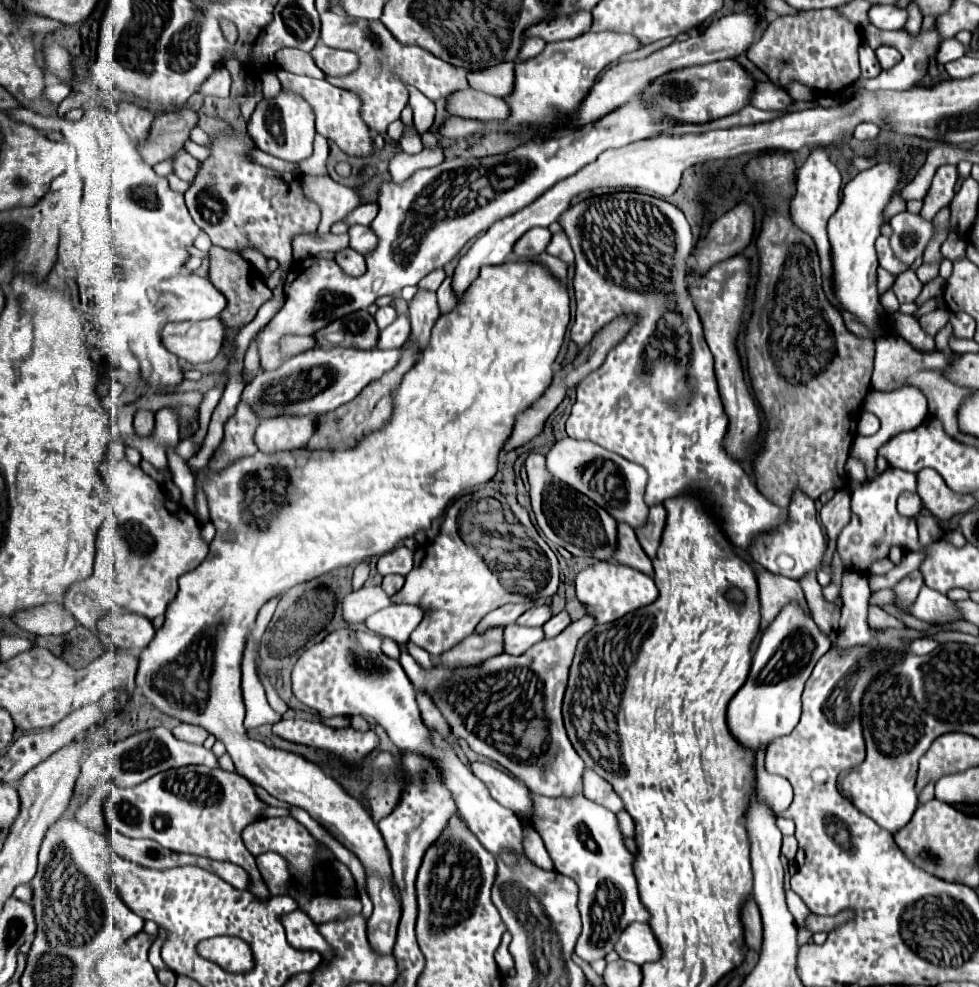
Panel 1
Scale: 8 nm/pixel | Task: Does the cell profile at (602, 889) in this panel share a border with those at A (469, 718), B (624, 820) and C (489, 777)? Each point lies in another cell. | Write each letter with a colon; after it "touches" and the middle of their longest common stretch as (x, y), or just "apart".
A: touches (553, 796)
B: touches (617, 825)
C: touches (533, 806)

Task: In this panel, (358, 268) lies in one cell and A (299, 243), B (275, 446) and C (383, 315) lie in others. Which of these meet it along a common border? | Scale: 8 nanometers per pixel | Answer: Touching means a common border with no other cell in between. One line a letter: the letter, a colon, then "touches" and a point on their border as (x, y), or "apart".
A: touches (339, 250)
B: apart
C: apart

